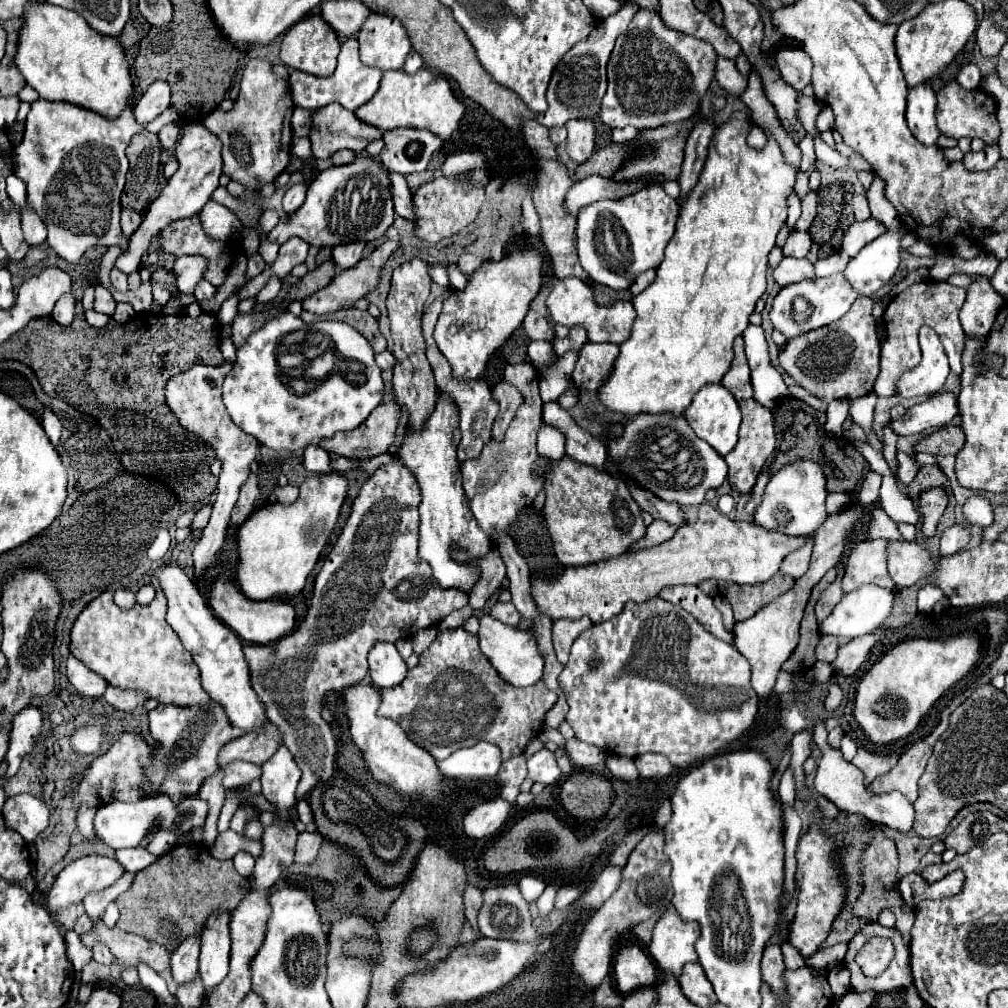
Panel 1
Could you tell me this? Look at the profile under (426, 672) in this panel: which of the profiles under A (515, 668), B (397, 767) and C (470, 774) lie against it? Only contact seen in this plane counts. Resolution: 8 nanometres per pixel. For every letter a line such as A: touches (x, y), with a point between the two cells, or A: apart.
A: touches (496, 669)
B: touches (402, 728)
C: touches (472, 745)

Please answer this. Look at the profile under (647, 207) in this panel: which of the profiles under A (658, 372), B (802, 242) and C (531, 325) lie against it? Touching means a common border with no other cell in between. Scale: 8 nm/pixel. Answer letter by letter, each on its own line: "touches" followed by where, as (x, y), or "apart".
A: touches (672, 235)
B: apart
C: apart

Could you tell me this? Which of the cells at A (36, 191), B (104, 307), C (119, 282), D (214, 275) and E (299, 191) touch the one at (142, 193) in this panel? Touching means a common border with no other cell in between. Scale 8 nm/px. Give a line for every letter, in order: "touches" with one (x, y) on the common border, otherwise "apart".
A: touches (121, 194)
B: apart
C: apart
D: apart
E: apart

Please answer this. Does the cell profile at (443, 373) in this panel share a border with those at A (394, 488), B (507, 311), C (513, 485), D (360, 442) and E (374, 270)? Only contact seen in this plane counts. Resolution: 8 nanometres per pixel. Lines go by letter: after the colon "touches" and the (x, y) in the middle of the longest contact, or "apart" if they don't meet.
A: apart
B: touches (447, 358)
C: touches (479, 454)
D: apart
E: apart

